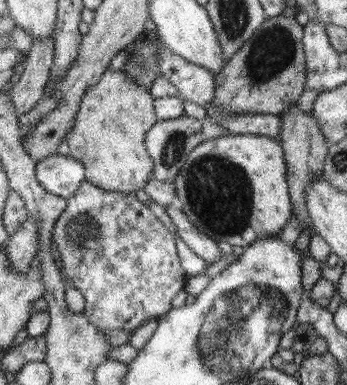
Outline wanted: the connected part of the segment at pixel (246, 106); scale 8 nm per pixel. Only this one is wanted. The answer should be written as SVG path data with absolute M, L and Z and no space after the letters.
M277 17L265 19L259 29L234 53L215 78L212 99L222 114L281 115L295 107L306 88L307 64L304 52L303 29L296 19Z

